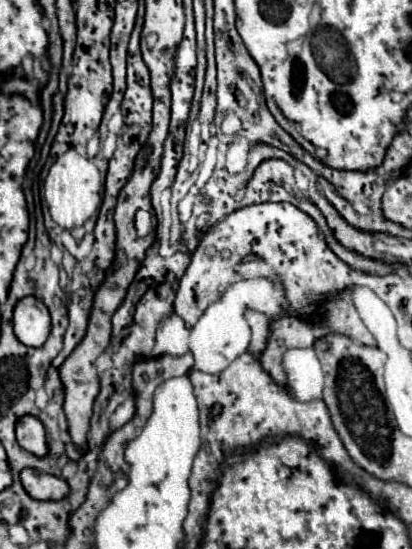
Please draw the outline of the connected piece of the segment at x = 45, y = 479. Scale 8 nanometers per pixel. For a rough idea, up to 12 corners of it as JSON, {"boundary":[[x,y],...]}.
{"boundary":[[23,470],[21,482],[35,500],[63,500],[65,480]]}

